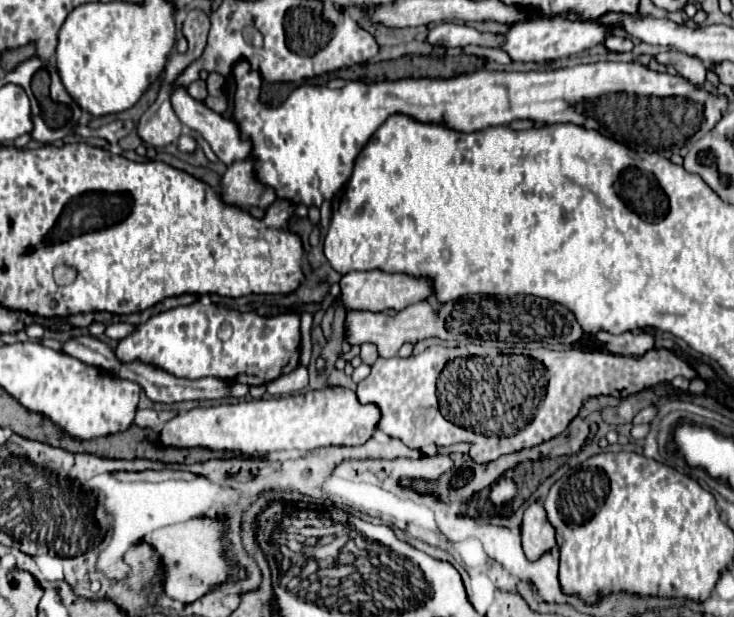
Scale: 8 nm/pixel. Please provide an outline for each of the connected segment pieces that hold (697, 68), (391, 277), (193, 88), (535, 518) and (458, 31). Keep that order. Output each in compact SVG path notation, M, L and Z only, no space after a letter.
M671 49L667 53L659 53L657 55L657 61L661 63L669 63L677 69L679 75L683 75L685 79L689 79L691 83L695 83L697 87L703 85L705 81L705 63L699 59L699 57L693 57L693 55L685 55L677 49Z
M351 271L343 275L341 279L341 295L343 303L349 309L365 309L365 311L385 311L395 309L401 311L403 307L415 305L419 301L425 301L435 293L433 281L429 277L413 277L405 273L385 273L385 271Z
M193 81L189 87L187 87L187 93L193 97L193 99L199 99L199 101L205 101L207 97L207 87L205 87L205 81Z
M533 501L525 515L523 515L523 525L521 525L521 539L523 539L523 549L529 559L541 557L545 551L551 551L557 541L555 541L555 529L547 519L545 507L541 501Z
M439 23L429 31L427 43L429 45L443 45L443 47L465 47L465 45L503 47L505 35L503 33L481 33L469 25Z

